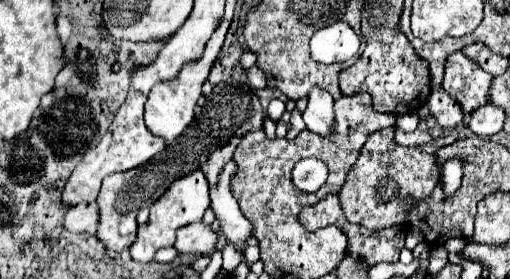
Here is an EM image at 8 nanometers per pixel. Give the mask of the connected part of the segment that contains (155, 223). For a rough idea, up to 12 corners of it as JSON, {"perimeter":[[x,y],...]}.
{"perimeter":[[202,170],[176,180],[150,206],[130,246],[136,262],[152,262],[174,246],[176,230],[210,208]]}

